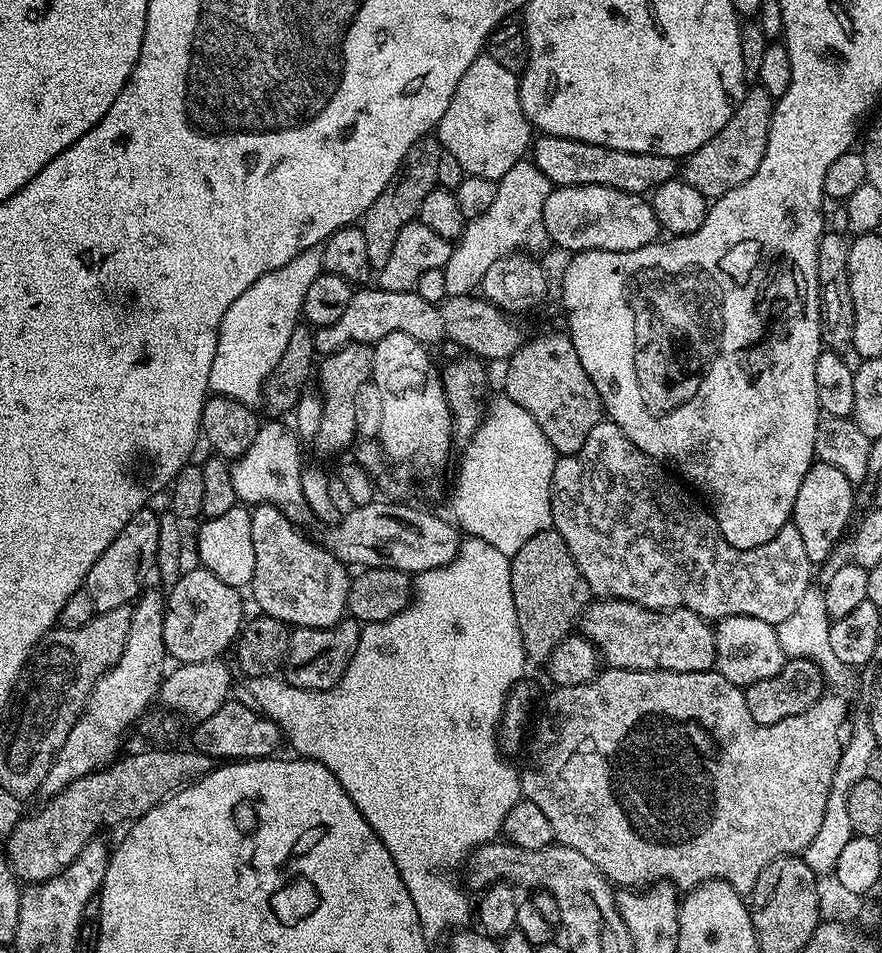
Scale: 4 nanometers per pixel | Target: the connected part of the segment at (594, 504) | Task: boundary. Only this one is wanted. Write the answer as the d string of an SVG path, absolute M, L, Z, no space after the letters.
M607 418L601 419L600 424L594 426L594 430L590 430L586 442L582 442L582 450L578 450L574 456L560 456L557 459L552 479L552 528L558 534L562 534L566 546L570 546L570 554L574 554L574 562L578 566L582 578L586 578L593 597L629 600L647 608L661 610L685 608L694 610L709 622L719 622L728 616L762 618L762 622L773 626L786 622L786 618L790 618L790 614L794 614L794 609L798 606L798 598L802 598L802 594L806 594L806 590L813 583L814 566L810 562L810 558L806 558L802 534L789 522L785 528L778 530L778 534L774 538L770 538L770 542L750 550L738 550L734 546L730 546L730 542L726 542L726 538L722 538L722 530L711 511L679 479L671 480L668 475L670 475L669 469L661 461L638 450L638 446L634 446L634 442L630 442L630 438L626 438L626 434L622 434L620 427Z

